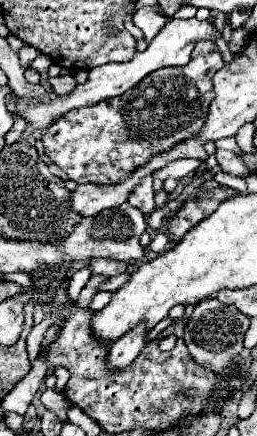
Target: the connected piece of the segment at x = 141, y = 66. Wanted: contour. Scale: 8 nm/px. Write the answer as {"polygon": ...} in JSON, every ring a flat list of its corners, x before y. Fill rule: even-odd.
{"polygon":[[196,17,192,19,172,19,170,23,166,23,160,33,150,41,148,49,142,52,136,52,132,61,126,63,106,63,102,67,94,67,90,71,90,77,84,85,76,85,76,89,64,97,52,99,48,103,26,103,24,99,16,99,16,113,24,119,28,119,32,123,34,129,44,129,48,127,52,121,56,121,58,117,66,115,70,109,78,109,78,107,86,107,86,105,94,105,102,99,114,97,114,95,122,95,128,89,132,89,138,81,142,81,148,73,162,69,162,67,174,67,174,65,186,65,190,61,190,53,194,49,194,45,202,39,210,39,218,45,224,61,232,61,232,53,228,49,228,43,222,39,220,33,214,31,210,21,198,21]]}

